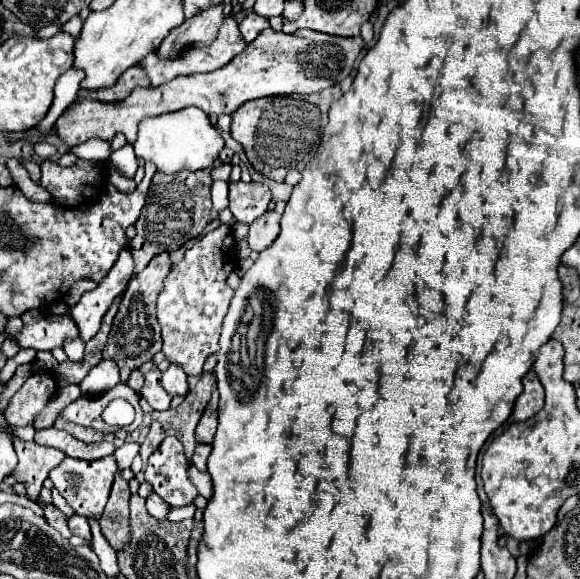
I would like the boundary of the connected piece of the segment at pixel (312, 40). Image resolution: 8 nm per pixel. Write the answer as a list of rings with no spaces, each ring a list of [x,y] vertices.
[[[268,26],[254,42],[244,48],[242,54],[238,54],[232,62],[228,62],[228,66],[222,66],[220,70],[208,74],[176,76],[168,84],[156,88],[136,88],[124,102],[116,104],[96,102],[88,98],[72,102],[56,120],[56,136],[68,146],[84,144],[90,138],[110,142],[116,132],[122,132],[128,142],[134,142],[138,122],[146,116],[176,112],[186,106],[198,106],[206,114],[220,116],[232,114],[244,102],[264,96],[320,92],[324,88],[330,88],[332,82],[340,82],[350,74],[354,60],[358,58],[362,48],[364,40],[360,36],[342,38],[314,30],[298,30],[296,34],[284,34]]]

